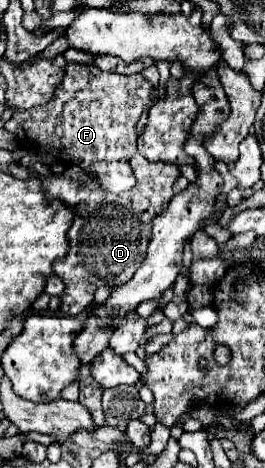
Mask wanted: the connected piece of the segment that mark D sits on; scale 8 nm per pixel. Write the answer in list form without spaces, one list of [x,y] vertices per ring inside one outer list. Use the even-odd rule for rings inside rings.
[[[137,152],[129,160],[129,166],[133,168],[137,184],[133,190],[119,196],[99,190],[79,166],[67,166],[59,176],[41,176],[49,198],[61,198],[77,210],[73,226],[69,228],[69,254],[55,262],[55,274],[67,284],[65,294],[61,296],[61,310],[69,316],[87,312],[97,288],[117,288],[131,280],[145,260],[153,216],[165,210],[167,202],[173,198],[173,182],[179,176],[179,168],[175,164],[153,164]],[[79,182],[87,182],[87,186],[81,188]]]

